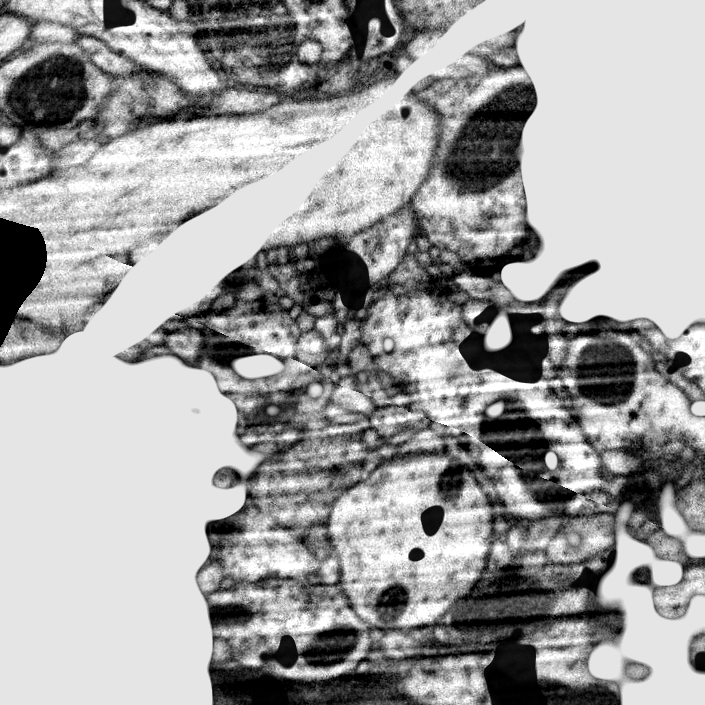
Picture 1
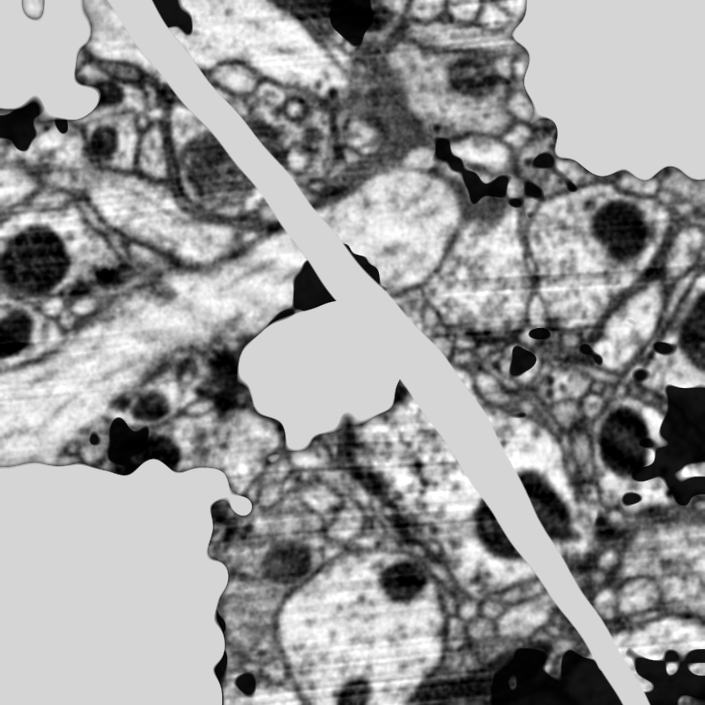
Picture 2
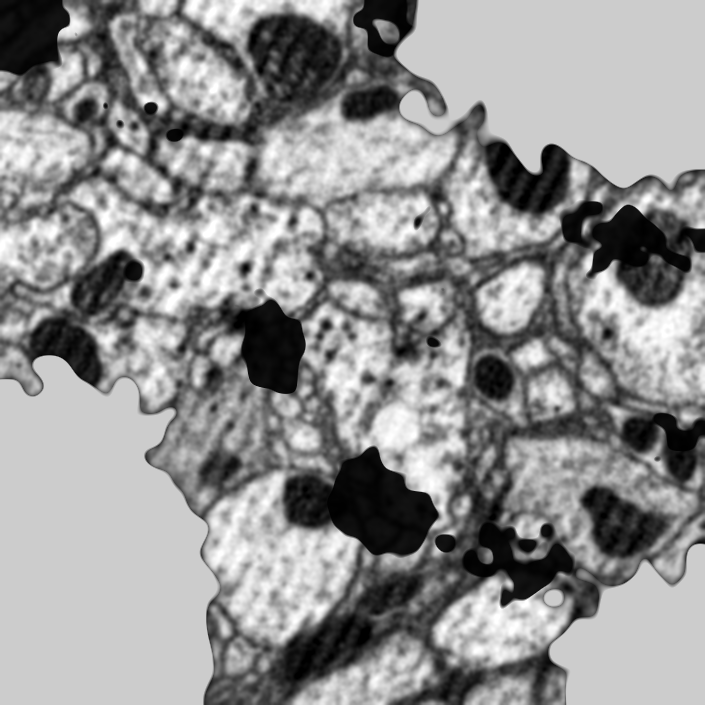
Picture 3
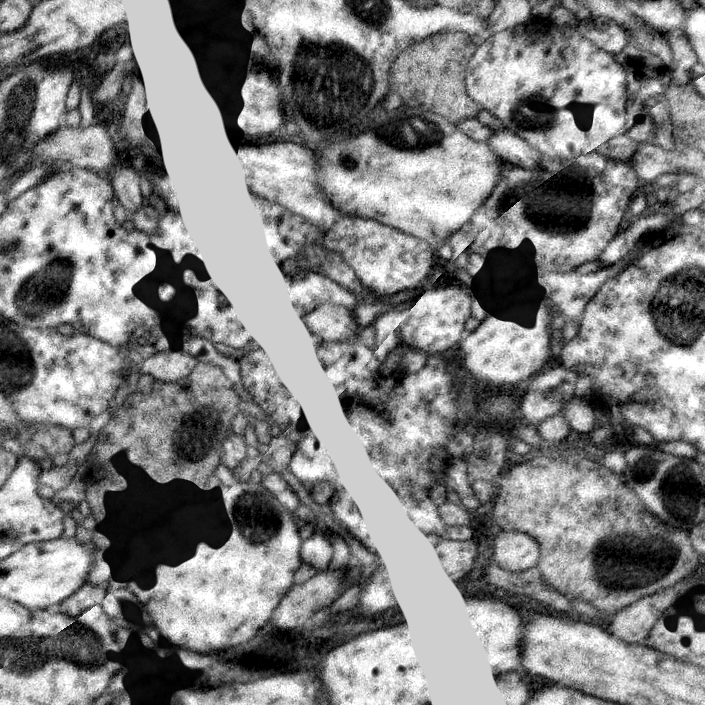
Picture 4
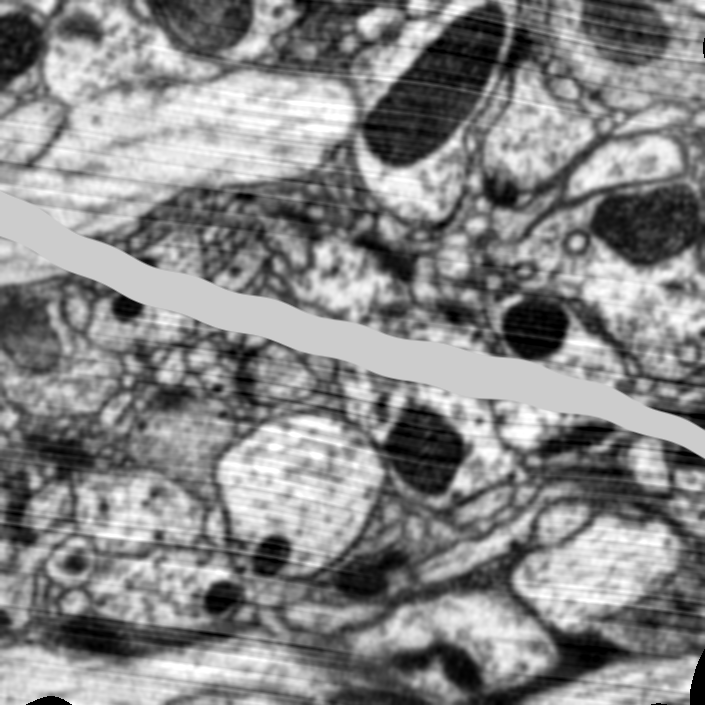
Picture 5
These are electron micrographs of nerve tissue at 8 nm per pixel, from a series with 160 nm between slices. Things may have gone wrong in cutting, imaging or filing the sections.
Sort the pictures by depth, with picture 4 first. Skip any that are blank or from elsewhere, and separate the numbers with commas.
4, 3, 2, 1, 5

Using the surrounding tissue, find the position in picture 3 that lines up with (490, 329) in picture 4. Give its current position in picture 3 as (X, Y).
(482, 305)

